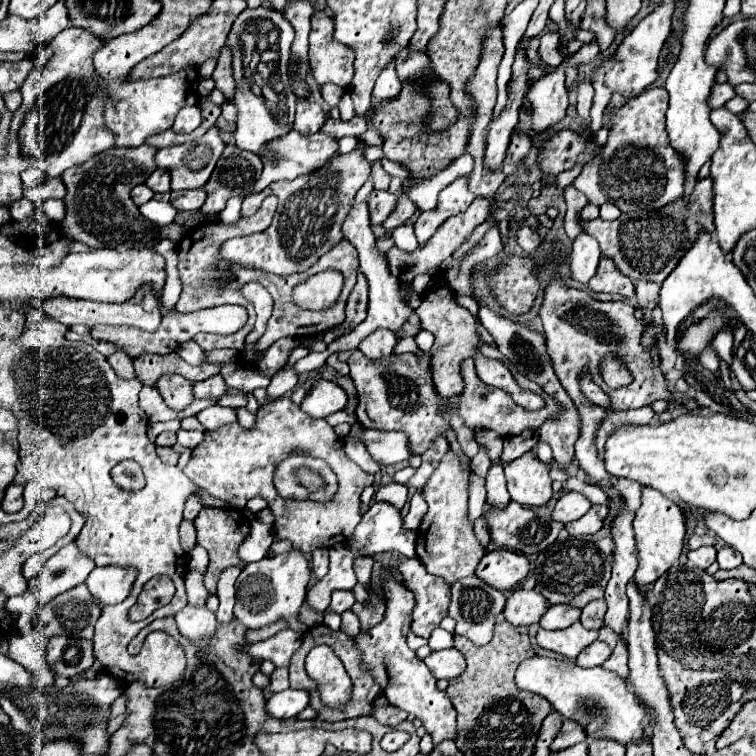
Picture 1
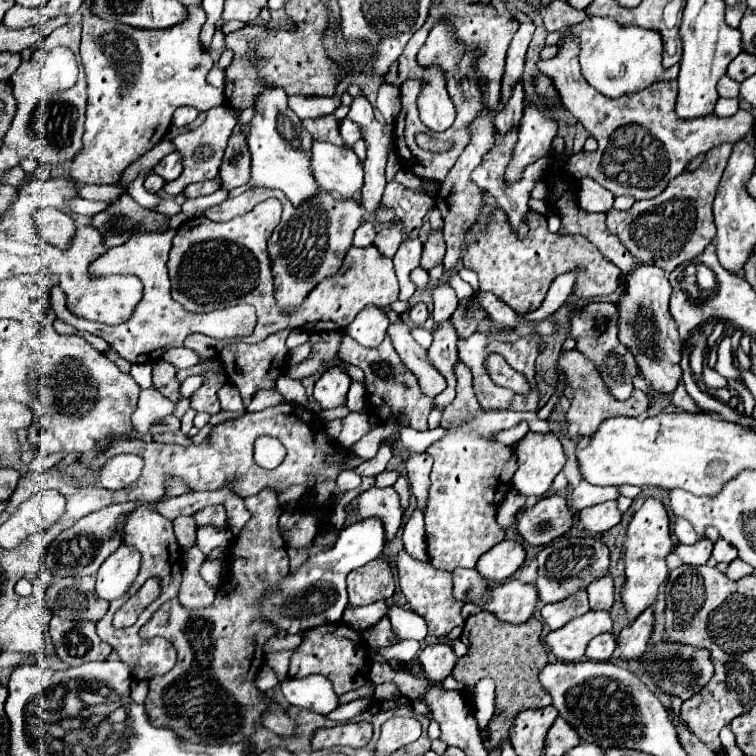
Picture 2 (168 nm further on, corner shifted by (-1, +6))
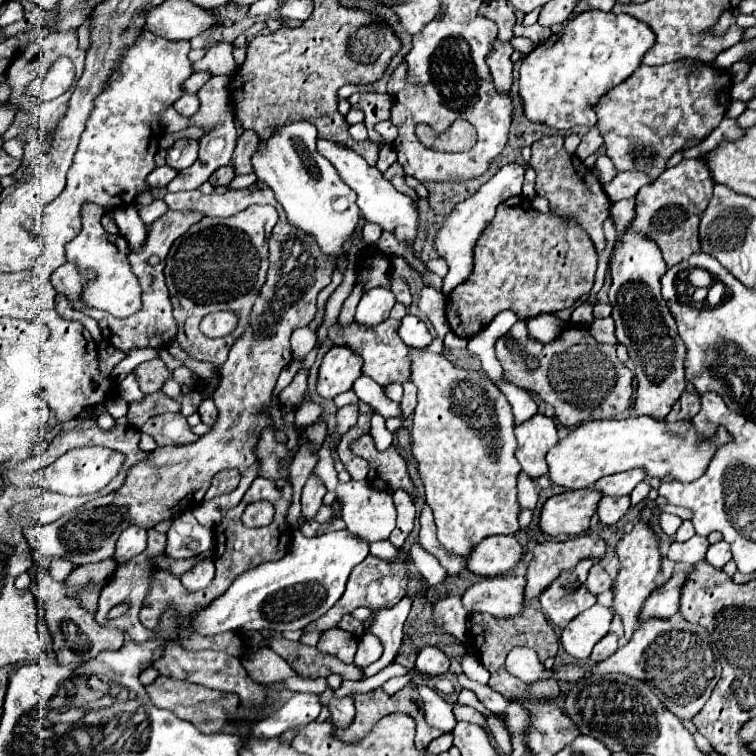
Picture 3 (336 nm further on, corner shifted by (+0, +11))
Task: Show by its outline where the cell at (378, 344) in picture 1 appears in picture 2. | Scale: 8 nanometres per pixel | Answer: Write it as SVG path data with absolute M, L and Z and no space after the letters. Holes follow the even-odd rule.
M365 306L355 316L355 320L345 328L345 334L349 334L361 346L373 348L373 346L379 346L383 342L387 328L389 328L389 318L387 318L385 308Z

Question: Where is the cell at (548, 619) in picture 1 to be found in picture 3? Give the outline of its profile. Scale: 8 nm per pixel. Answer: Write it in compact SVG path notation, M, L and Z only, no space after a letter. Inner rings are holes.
M580 561L574 569L564 571L542 595L542 611L556 625L568 625L576 615L590 609L596 603L596 597L586 589L586 577L594 563Z

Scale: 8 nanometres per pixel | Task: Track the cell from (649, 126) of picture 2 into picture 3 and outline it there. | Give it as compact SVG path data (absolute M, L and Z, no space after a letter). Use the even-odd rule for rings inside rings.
M640 65L622 85L610 89L594 105L598 115L596 127L600 129L616 173L642 171L656 179L666 171L666 163L676 151L682 151L692 139L706 139L720 125L730 103L730 89L730 73L708 65Z

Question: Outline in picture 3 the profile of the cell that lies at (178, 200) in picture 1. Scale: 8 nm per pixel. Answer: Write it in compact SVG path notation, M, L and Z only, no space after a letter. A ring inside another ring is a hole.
M222 167L222 169L216 169L216 171L210 175L210 183L212 183L214 187L228 185L232 179L234 179L234 169L232 169L232 167Z

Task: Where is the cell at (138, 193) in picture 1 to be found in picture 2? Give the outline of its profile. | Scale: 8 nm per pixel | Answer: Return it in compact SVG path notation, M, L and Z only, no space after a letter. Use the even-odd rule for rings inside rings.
M151 174L151 176L147 176L145 178L145 190L147 192L151 192L151 194L157 194L157 192L161 192L161 188L165 186L165 180L161 178L161 176L157 176L157 174Z

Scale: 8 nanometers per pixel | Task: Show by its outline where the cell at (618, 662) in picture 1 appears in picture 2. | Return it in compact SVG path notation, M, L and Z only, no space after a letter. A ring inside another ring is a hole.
M647 608L643 614L637 616L625 630L621 630L617 638L617 648L625 660L635 660L643 654L647 642L653 636L653 608Z

